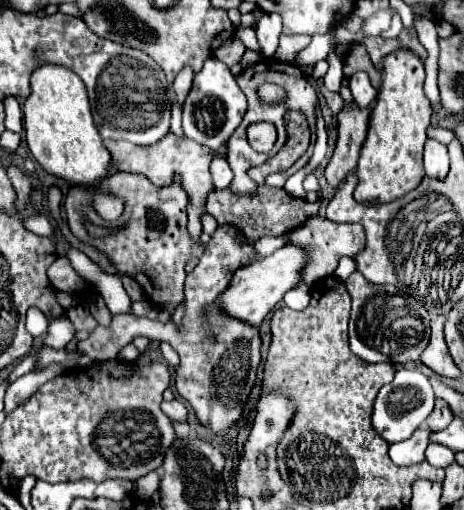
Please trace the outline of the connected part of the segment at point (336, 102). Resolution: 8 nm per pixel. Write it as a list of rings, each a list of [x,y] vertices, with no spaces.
[[[317,79],[317,85],[319,85],[319,91],[321,91],[321,95],[325,97],[325,101],[327,101],[327,105],[329,105],[329,109],[337,115],[341,109],[343,109],[343,97],[339,95],[339,93],[331,93],[331,91],[327,91],[325,89],[325,85],[323,85],[323,79]]]

